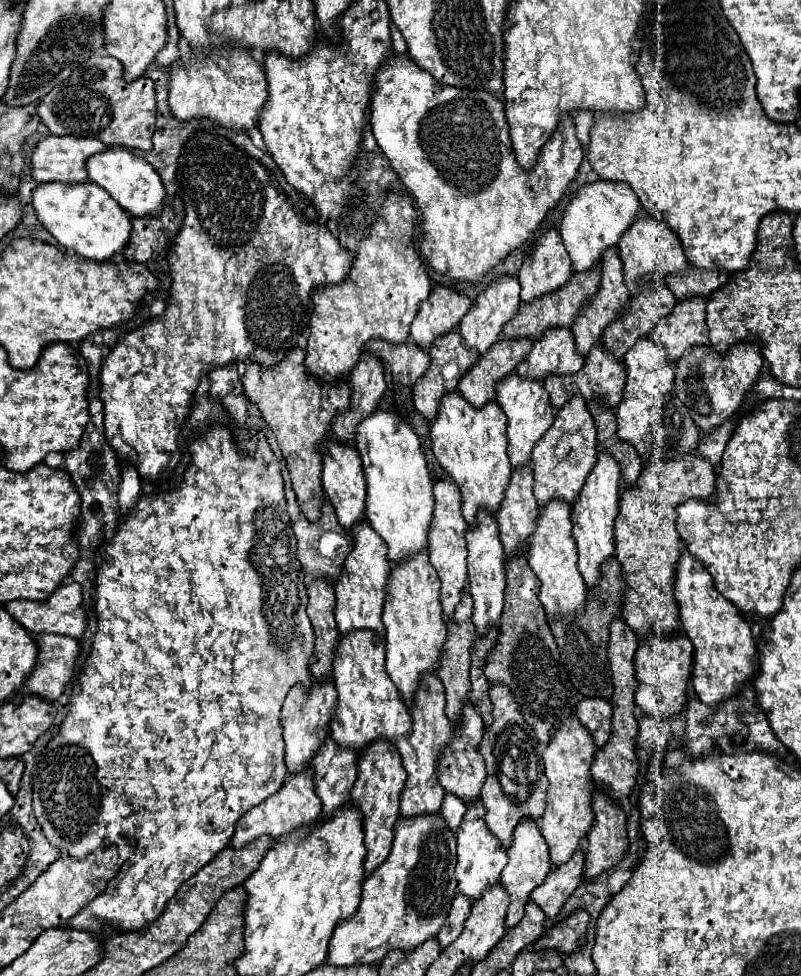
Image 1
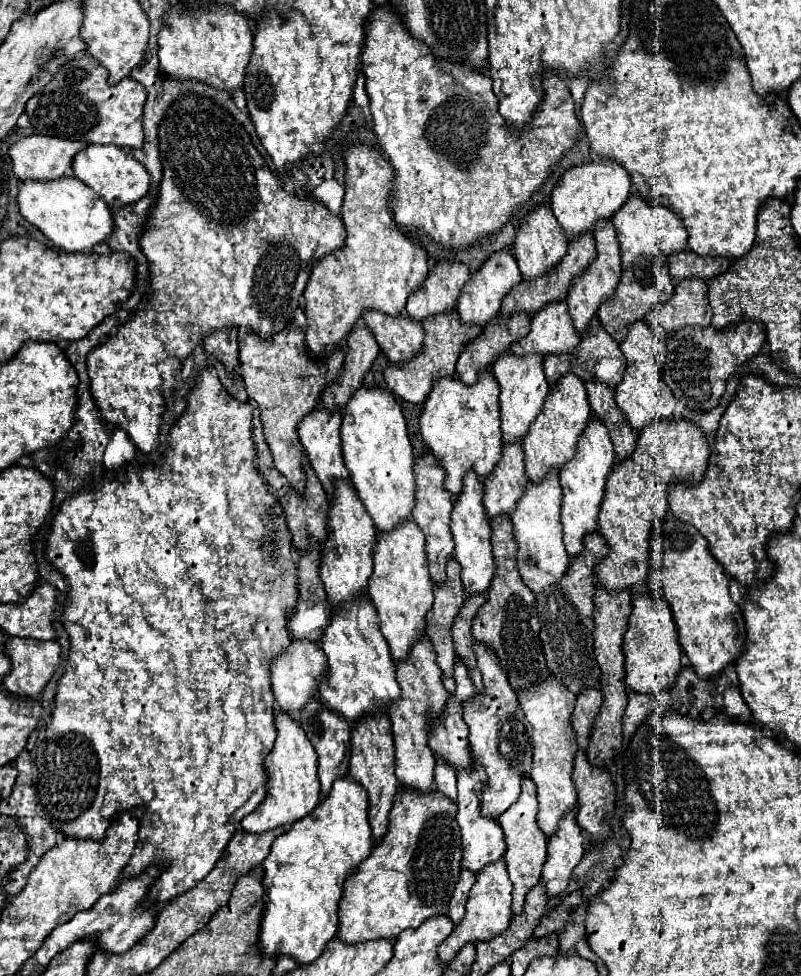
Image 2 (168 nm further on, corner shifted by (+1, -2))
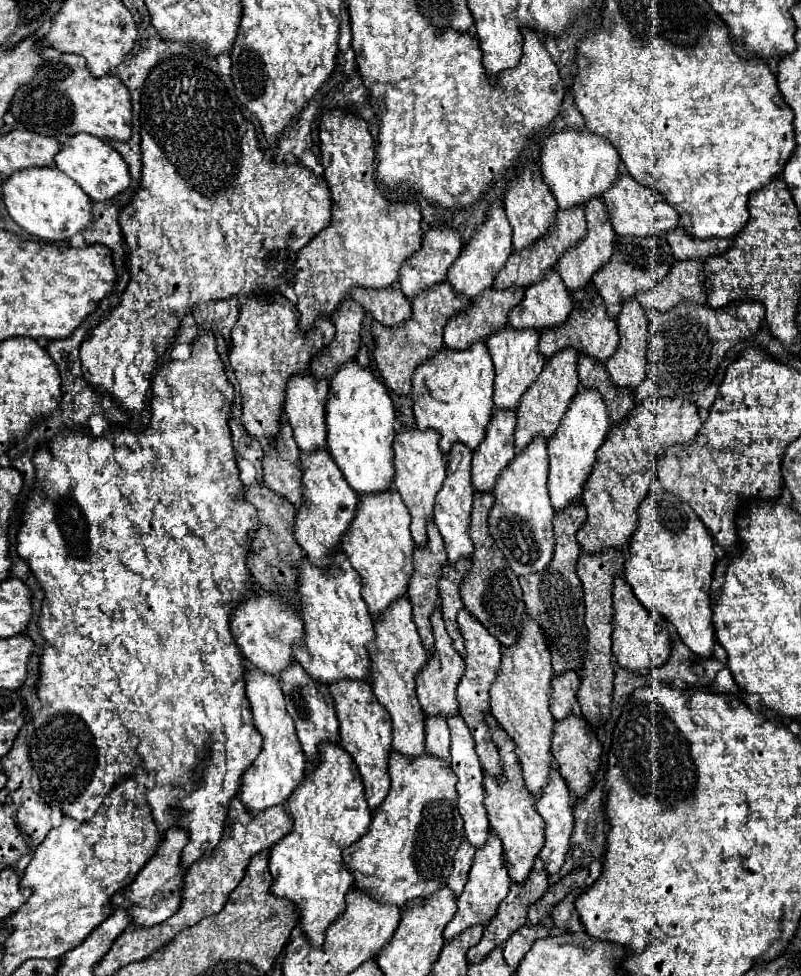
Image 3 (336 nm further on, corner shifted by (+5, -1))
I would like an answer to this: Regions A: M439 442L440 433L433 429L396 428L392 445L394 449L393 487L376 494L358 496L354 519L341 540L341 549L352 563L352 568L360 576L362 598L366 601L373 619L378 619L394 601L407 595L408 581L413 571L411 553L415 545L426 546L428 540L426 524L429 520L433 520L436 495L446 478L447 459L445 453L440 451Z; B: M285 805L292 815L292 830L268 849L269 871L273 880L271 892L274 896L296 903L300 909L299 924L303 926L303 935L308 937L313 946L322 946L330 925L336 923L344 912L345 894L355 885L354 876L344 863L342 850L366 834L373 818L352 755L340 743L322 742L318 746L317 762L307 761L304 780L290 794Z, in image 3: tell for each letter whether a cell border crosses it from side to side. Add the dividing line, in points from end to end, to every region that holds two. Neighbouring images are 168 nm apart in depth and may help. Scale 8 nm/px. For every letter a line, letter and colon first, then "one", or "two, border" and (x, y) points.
A: two, border (393, 486), (409, 513), (409, 531), (415, 544)
B: one

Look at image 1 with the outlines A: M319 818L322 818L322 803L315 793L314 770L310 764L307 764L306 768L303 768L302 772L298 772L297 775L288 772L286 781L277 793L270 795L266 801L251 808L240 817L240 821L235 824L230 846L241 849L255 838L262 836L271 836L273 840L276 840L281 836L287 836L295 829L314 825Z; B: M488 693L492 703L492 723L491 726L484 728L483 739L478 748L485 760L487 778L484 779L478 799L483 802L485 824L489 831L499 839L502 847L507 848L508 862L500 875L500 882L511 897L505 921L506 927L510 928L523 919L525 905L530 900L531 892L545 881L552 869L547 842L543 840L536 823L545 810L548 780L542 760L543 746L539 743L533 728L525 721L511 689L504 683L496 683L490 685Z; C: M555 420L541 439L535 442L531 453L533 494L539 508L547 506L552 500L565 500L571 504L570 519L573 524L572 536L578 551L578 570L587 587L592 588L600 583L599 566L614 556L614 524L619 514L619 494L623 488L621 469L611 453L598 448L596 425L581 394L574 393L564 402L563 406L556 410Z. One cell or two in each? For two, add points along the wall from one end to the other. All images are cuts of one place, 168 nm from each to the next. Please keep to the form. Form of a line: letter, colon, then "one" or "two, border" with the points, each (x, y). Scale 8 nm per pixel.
A: one
B: two, border (535, 820), (529, 816), (524, 816), (517, 823), (508, 848)
C: two, border (599, 449), (595, 456), (595, 462), (586, 475), (572, 504)

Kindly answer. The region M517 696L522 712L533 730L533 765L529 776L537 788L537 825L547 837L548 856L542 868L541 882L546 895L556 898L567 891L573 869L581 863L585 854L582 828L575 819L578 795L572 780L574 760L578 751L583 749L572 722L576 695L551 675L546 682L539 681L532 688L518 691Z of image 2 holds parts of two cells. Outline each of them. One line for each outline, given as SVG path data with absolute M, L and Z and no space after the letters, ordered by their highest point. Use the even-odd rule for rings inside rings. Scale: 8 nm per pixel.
M551 675L546 682L539 681L532 688L518 691L517 696L522 712L533 730L533 765L529 776L537 788L537 825L542 834L549 838L555 836L560 823L577 808L578 795L572 773L574 760L583 745L574 732L572 722L576 695Z
M576 809L571 811L560 823L555 836L547 838L548 856L542 868L541 882L549 898L567 891L573 869L585 854L582 828L578 826L576 815Z

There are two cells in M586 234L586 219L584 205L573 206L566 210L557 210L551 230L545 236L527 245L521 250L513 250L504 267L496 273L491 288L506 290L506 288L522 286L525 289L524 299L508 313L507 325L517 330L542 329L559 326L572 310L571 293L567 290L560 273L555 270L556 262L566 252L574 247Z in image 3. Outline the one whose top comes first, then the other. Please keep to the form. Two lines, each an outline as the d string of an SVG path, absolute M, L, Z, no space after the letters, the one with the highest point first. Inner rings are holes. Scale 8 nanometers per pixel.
M584 205L573 206L566 210L557 210L551 230L545 236L527 245L521 250L513 250L508 257L504 267L496 273L491 288L495 290L506 290L506 288L522 286L524 289L544 278L548 270L555 268L560 256L567 248L574 247L586 234L586 219Z
M551 268L539 282L525 288L524 299L508 313L507 325L517 330L559 326L572 310L571 293L560 273Z

